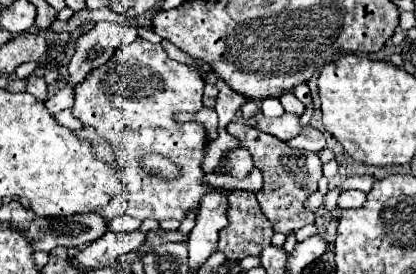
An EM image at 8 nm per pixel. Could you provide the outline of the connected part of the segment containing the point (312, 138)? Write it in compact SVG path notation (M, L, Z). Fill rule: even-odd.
M305 126L297 138L291 138L287 142L287 146L291 148L303 148L303 150L311 150L311 152L319 152L325 148L325 136L323 132L319 132L317 128Z

